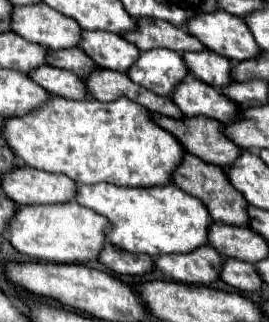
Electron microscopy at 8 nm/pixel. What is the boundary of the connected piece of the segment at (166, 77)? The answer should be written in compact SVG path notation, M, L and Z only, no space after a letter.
M168 49L142 51L136 63L128 69L128 77L136 85L164 97L170 97L176 83L180 83L186 75L188 69L184 67L182 57Z

